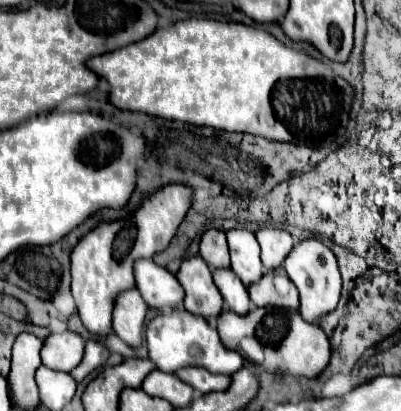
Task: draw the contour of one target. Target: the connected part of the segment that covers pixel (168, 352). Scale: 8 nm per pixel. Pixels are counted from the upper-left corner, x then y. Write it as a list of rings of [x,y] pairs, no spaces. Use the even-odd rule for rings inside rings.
[[[170,310],[150,320],[146,326],[146,346],[150,360],[162,372],[176,372],[186,366],[202,366],[210,372],[232,374],[244,364],[244,358],[238,352],[222,346],[216,328],[212,328],[202,316],[194,316],[186,310]]]

